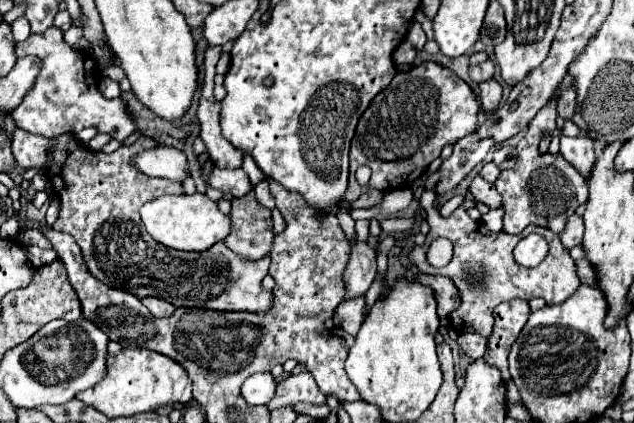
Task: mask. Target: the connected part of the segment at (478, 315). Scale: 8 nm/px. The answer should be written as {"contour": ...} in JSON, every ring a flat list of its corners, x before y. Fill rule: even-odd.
{"contour":[[424,191,421,195,419,202,424,211,427,214,427,223,431,227,431,231,427,233,427,241,425,245,415,245,411,251,409,251,409,261,421,271,421,273,429,273,429,275,443,275,443,277,449,277,453,281,453,285,459,289,459,297,461,297,461,305,449,315,449,321,451,325,459,331,459,333,465,333,465,331,473,331,473,333,479,333,481,337,489,337,489,333,493,331,493,309,503,303,503,301,511,301,511,299,535,299,535,297,541,297,545,299,549,305,559,305,563,303,565,299,571,297,571,293,581,285,577,281,577,273,575,273,575,261,571,259,569,251,563,249,559,237,545,229,545,227,539,227,539,225,529,225,523,229,523,233,519,235,509,235,509,233,493,233,489,229,485,229,485,223,483,221,473,221,465,207,459,207,451,213,451,217,443,219,437,209,434,207,435,193,433,191],[529,233,539,233,547,239,549,243,549,255,533,269,527,269,519,263,515,263,513,259,513,249,515,245,519,243,519,239,523,235,529,235],[437,237,447,237,455,251,453,251,453,259,449,261,447,267,441,267,441,269,435,269,427,263,425,259,425,253,427,253,427,247,431,245,433,239]]}

